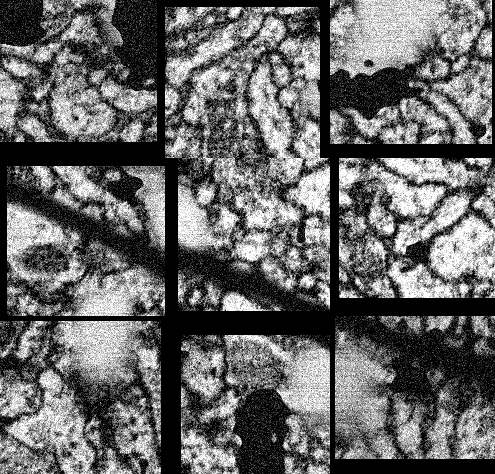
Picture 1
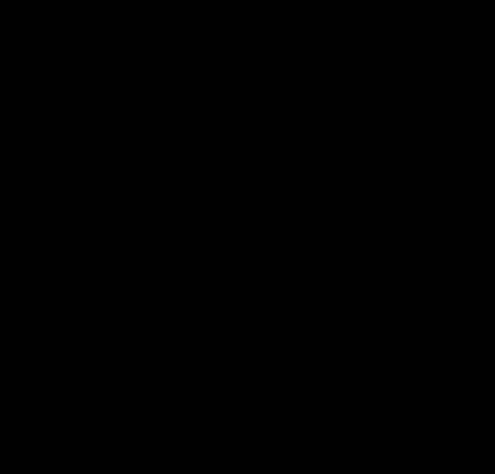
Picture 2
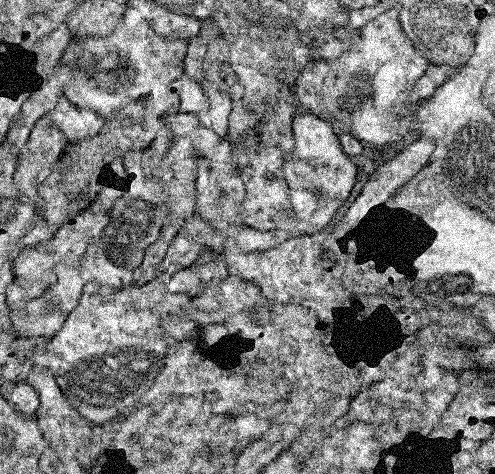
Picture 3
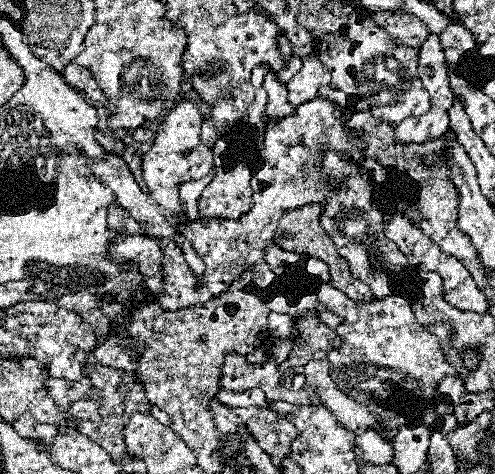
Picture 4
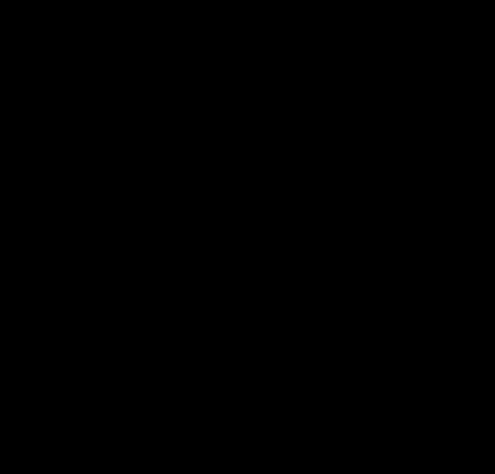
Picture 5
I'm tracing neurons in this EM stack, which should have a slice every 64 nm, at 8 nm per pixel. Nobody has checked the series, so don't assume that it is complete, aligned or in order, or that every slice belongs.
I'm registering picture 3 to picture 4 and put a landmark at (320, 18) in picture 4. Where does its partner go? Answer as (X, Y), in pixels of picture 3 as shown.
(176, 30)

